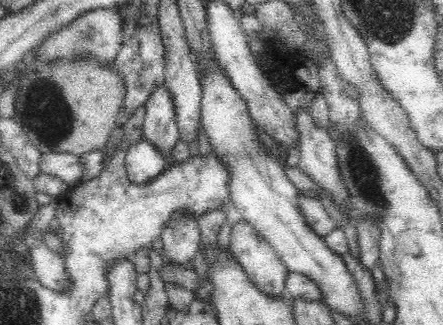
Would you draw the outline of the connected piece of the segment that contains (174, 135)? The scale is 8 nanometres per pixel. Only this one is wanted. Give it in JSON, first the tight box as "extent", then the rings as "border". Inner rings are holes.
{"extent":[142,83,180,164],"border":[[[164,83],[151,91],[143,108],[142,130],[144,137],[152,141],[152,145],[162,151],[168,163],[171,164],[174,159],[169,156],[169,149],[175,145],[180,133],[175,104]]]}

